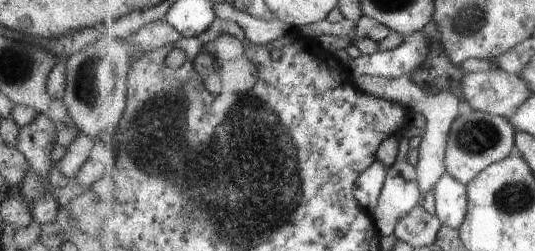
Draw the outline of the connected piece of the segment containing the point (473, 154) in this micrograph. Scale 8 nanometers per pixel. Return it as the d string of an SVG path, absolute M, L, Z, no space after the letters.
M480 110L463 115L455 121L448 144L446 163L448 173L469 186L485 169L508 159L517 146L516 127L509 118L495 116Z

